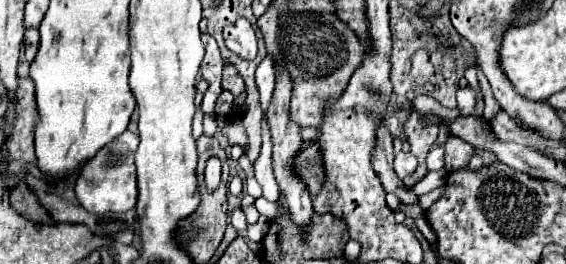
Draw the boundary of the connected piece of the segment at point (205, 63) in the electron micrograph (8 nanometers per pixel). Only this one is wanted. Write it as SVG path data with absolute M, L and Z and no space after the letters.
M202 34L202 42L204 42L204 48L206 48L206 54L204 54L204 60L202 60L202 66L200 66L200 74L208 82L208 90L204 92L204 100L202 100L202 110L206 114L214 114L214 102L222 92L220 78L222 78L224 62L220 58L218 44L212 36Z

